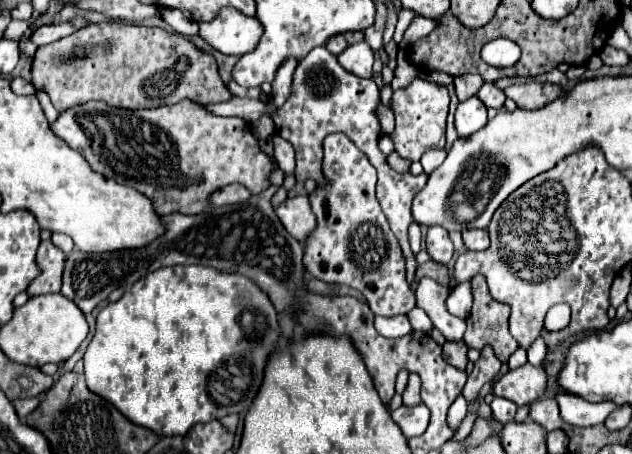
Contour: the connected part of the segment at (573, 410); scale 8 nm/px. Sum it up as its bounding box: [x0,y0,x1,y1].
[556,392,616,426]

